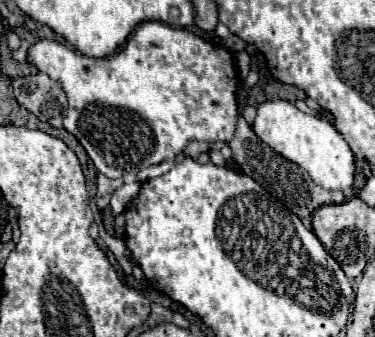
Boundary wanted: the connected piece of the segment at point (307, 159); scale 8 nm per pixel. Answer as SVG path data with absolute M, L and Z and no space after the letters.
M267 100L257 108L253 130L277 154L309 172L317 186L325 190L343 190L343 192L353 186L355 178L353 152L329 120L305 114L285 100Z

